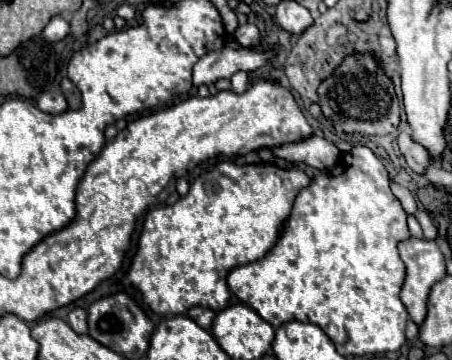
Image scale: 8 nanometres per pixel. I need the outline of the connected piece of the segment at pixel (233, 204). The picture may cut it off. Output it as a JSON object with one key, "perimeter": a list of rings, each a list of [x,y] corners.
{"perimeter":[[[222,162],[222,166],[198,176],[192,182],[190,192],[176,204],[158,206],[146,214],[138,240],[138,252],[124,274],[122,284],[134,286],[156,314],[186,314],[192,306],[204,306],[214,312],[224,310],[230,300],[230,290],[226,284],[228,272],[244,262],[260,260],[274,246],[284,218],[290,214],[296,190],[308,186],[308,182],[310,178],[296,168],[284,170],[276,164],[238,166],[234,162]]]}

